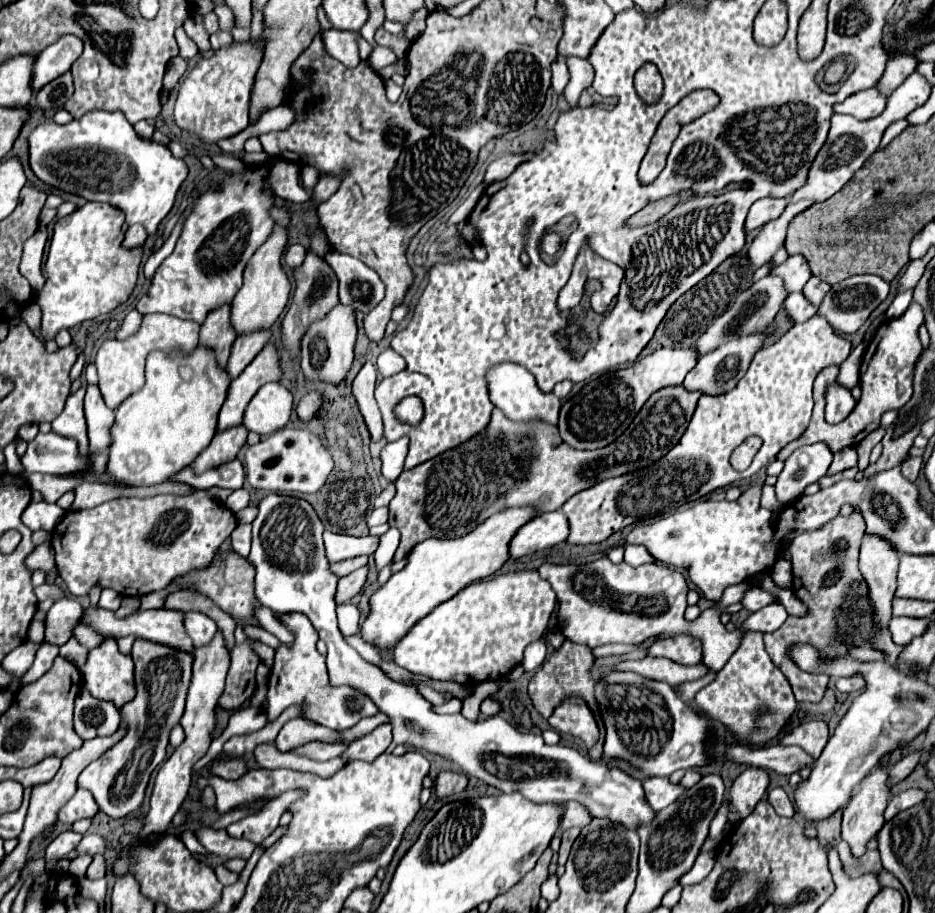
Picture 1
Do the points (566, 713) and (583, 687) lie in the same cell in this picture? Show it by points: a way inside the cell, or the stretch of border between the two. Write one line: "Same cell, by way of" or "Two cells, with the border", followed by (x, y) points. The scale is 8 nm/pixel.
Two cells, with the border (548, 719), (553, 715), (555, 708), (563, 702), (581, 699), (592, 710), (600, 731), (599, 739), (591, 746), (591, 749), (588, 749)

